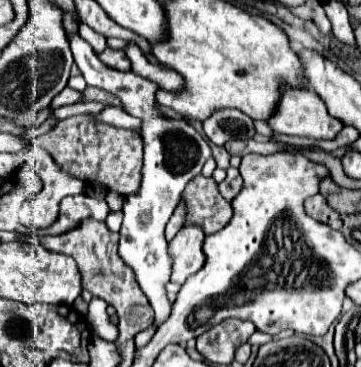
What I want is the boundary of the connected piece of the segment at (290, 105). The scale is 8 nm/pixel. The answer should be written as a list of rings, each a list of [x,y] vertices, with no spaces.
[[[284,88],[278,110],[268,124],[276,134],[308,136],[314,140],[332,140],[344,128],[338,118],[328,114],[322,98],[308,88]]]

